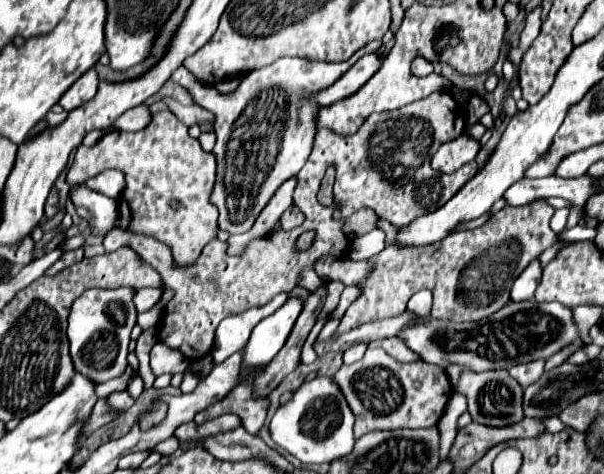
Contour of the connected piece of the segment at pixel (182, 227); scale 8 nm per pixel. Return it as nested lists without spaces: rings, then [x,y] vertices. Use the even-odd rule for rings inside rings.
[[[166,109],[166,111],[154,113],[150,125],[142,131],[136,131],[136,133],[124,131],[120,135],[112,135],[112,131],[110,131],[92,147],[80,145],[72,165],[68,169],[66,183],[78,185],[106,169],[118,169],[126,181],[126,185],[118,197],[120,229],[136,233],[136,235],[148,235],[148,237],[154,237],[154,239],[166,243],[172,249],[172,259],[174,259],[176,267],[192,265],[198,259],[198,255],[202,253],[204,245],[218,235],[218,231],[220,231],[218,209],[216,209],[216,205],[210,203],[210,191],[214,189],[214,179],[216,179],[214,153],[204,151],[200,147],[200,141],[192,139],[188,135],[188,127],[182,121],[178,121],[172,111]],[[172,199],[180,201],[180,207],[176,211],[172,211],[168,205]]]

